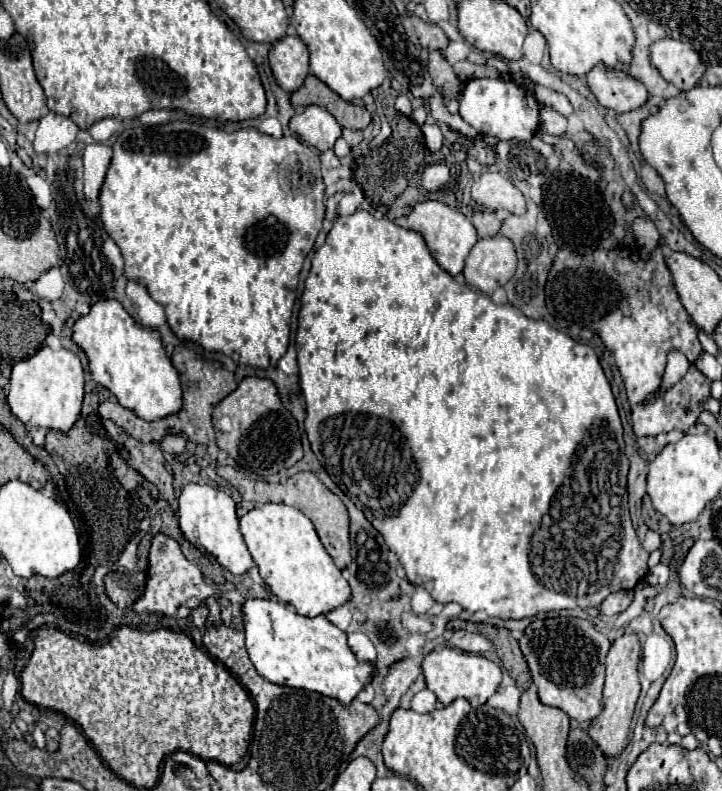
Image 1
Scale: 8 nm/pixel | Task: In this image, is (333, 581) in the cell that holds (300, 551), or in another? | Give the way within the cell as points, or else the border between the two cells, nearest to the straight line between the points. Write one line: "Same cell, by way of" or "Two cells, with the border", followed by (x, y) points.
Same cell, by way of (318, 567)

